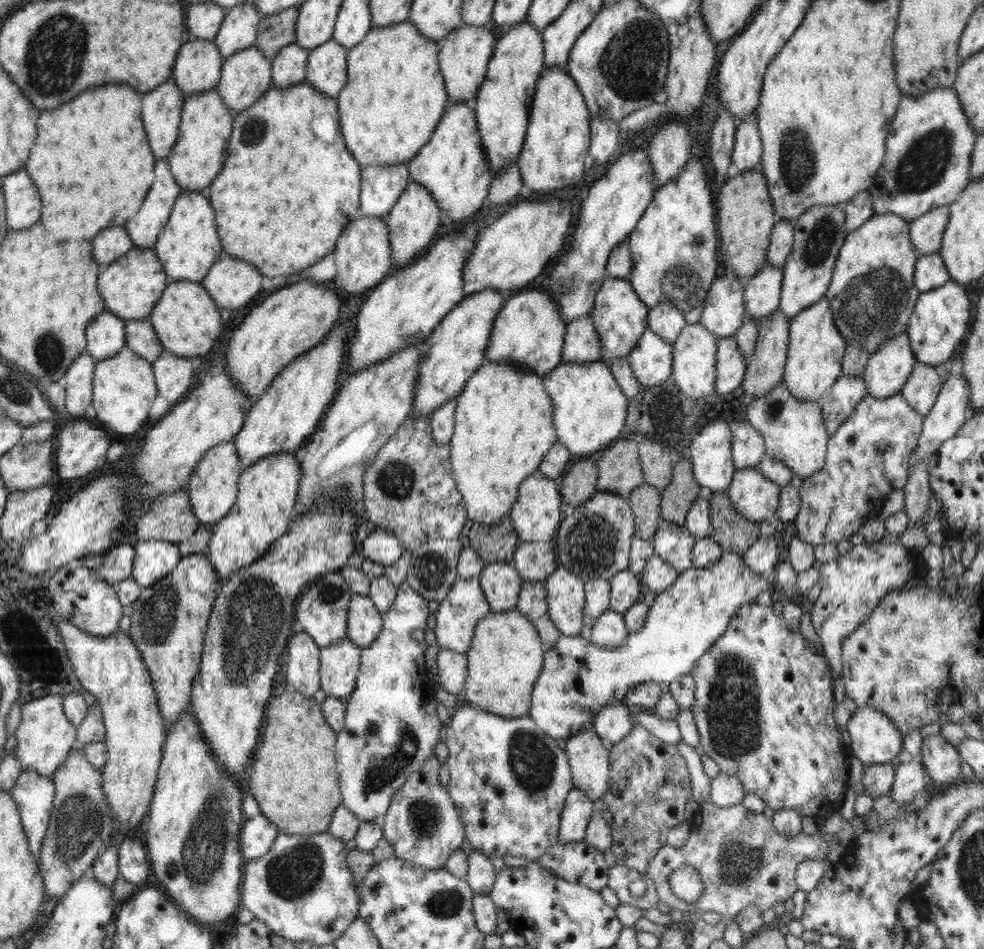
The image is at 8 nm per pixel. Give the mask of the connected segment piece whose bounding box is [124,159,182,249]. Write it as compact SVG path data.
M166 159L156 160L155 181L146 194L140 212L126 222L126 232L134 247L153 249L168 222L175 200L181 195Z

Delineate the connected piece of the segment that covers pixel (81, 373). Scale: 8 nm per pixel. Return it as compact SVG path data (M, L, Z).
M85 352L72 361L64 376L65 409L79 418L83 418L93 399L95 368L96 361Z

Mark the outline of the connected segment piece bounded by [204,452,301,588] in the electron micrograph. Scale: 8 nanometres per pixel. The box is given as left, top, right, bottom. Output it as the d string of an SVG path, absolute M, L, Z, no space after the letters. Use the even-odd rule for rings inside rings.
M293 452L276 453L242 470L236 502L227 516L213 525L204 553L218 575L220 588L233 572L260 558L288 530L301 477L299 459Z

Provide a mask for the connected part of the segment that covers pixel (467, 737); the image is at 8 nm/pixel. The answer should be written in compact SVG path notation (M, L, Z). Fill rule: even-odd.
M464 705L457 709L454 714L451 714L449 725L443 731L443 740L449 750L446 766L450 771L450 783L448 783L447 790L450 798L454 802L460 819L464 824L465 838L472 844L474 851L482 852L490 858L503 858L506 856L526 857L528 862L538 862L539 859L548 851L552 845L558 843L558 836L560 836L560 820L562 810L564 809L564 802L573 789L572 772L568 764L568 757L565 750L558 747L556 739L544 734L538 728L538 725L529 717L524 715L522 717L504 717L496 716L491 712L486 712L476 706Z

